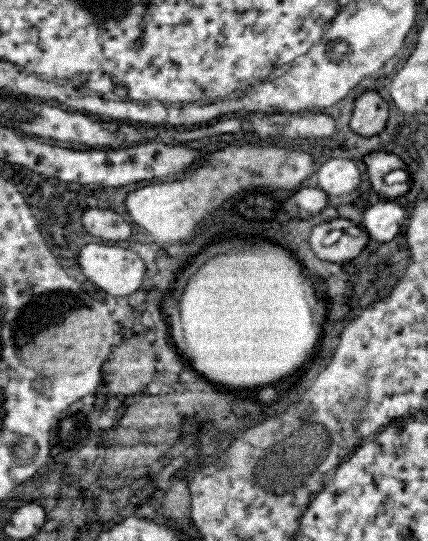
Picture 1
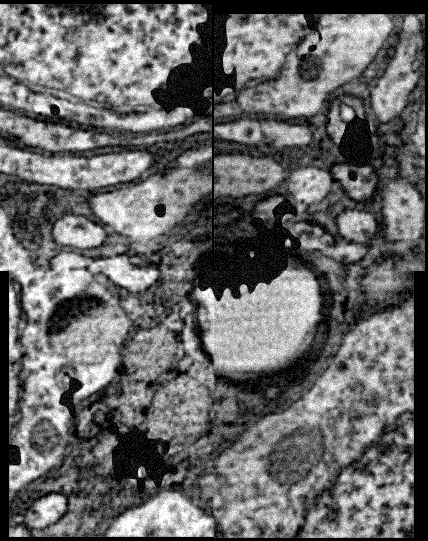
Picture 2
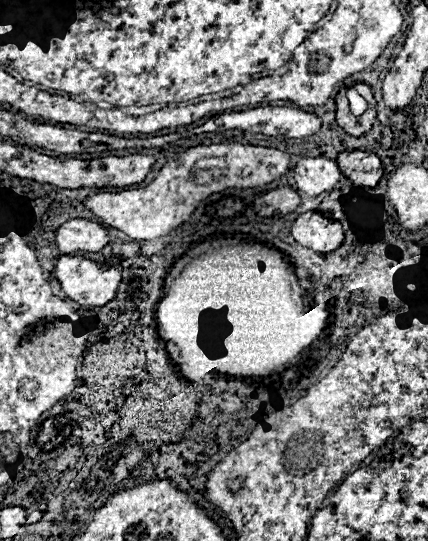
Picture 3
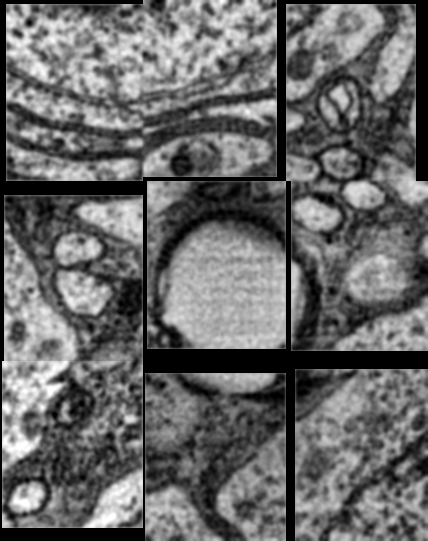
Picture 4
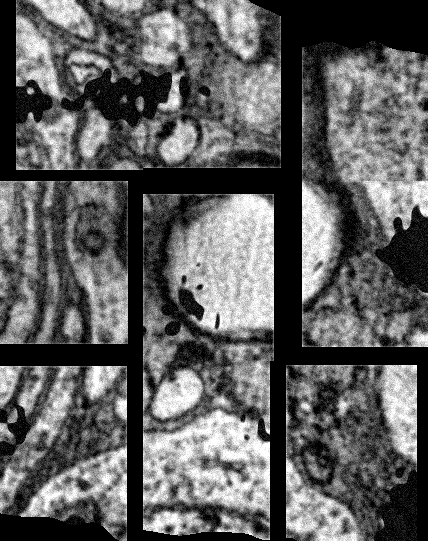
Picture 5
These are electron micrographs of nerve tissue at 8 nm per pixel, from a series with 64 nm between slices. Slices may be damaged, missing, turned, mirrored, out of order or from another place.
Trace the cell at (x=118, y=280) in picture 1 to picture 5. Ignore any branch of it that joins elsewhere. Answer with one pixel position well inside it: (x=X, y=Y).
(x=183, y=388)

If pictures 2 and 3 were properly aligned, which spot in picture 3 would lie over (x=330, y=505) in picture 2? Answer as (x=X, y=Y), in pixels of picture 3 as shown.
(x=337, y=503)

